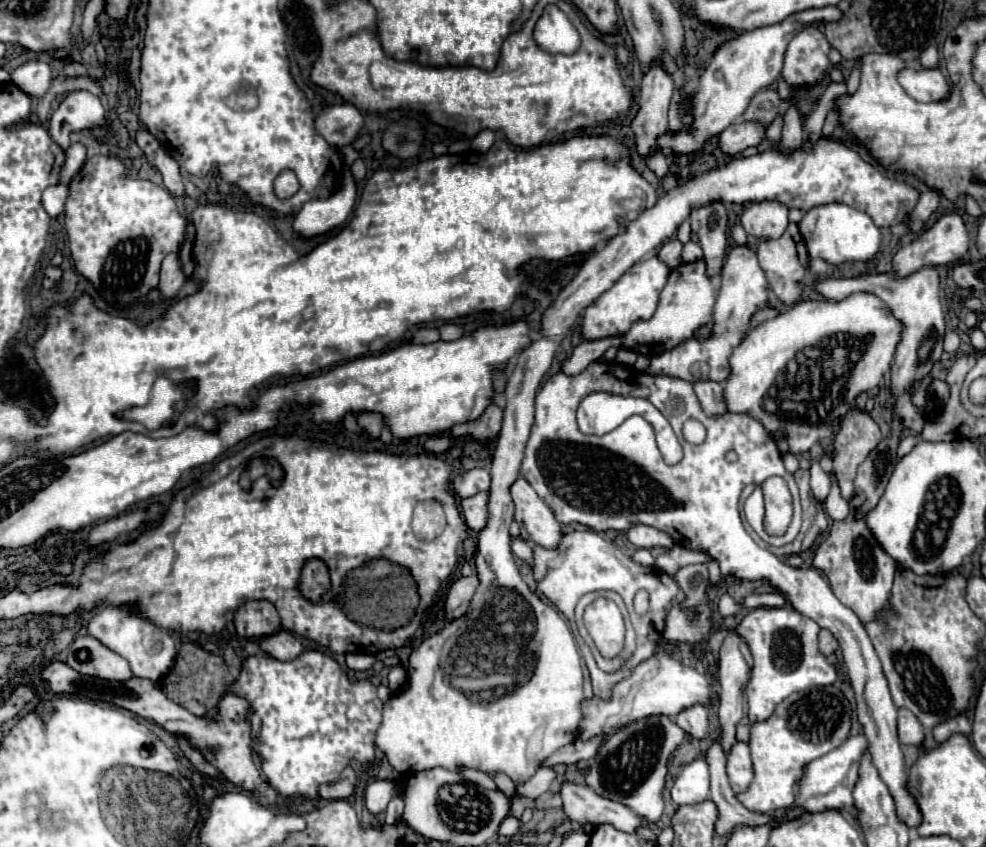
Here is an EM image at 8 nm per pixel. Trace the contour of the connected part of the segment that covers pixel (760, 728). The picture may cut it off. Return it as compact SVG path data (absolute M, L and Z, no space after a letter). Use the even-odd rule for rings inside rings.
M814 686L812 690L804 690L800 694L792 694L786 698L780 708L772 714L772 718L764 722L756 722L750 726L750 754L752 754L752 764L754 764L754 780L752 786L744 794L738 794L736 798L740 804L744 804L752 812L772 812L772 810L782 810L794 802L794 782L802 776L802 770L808 762L814 758L820 758L840 746L848 732L850 732L850 716L852 716L852 706L846 700L846 696L840 692L836 686Z

